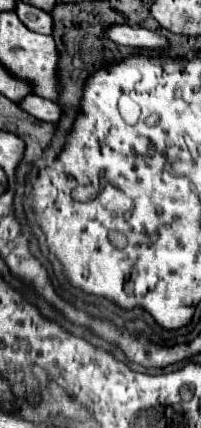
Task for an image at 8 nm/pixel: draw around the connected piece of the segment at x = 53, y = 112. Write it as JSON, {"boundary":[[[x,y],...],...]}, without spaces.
{"boundary":[[[29,95],[29,97],[23,99],[19,105],[21,105],[21,109],[23,109],[25,113],[29,113],[29,115],[41,119],[41,121],[59,121],[59,117],[61,117],[61,113],[63,113],[61,107],[59,107],[55,101],[43,99],[43,97],[39,97],[39,95]]]}

